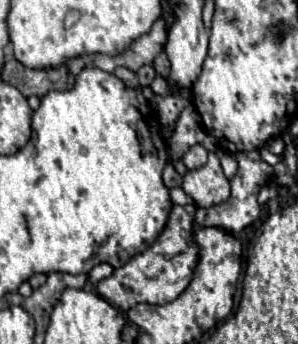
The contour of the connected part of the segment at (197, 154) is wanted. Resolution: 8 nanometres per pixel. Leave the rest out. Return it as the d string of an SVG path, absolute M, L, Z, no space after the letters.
M196 144L194 148L190 148L186 154L184 154L184 164L188 170L194 170L194 168L200 168L206 164L206 148L202 148L202 144Z

